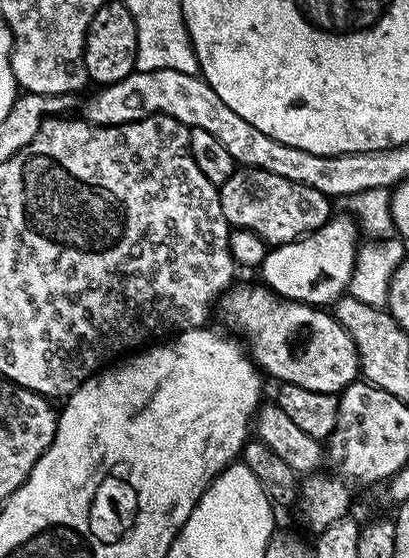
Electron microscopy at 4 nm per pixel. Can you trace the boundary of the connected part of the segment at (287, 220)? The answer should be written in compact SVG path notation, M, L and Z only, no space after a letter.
M246 167L236 168L223 185L218 186L221 211L228 226L236 230L256 233L268 246L288 245L320 229L333 216L332 198L326 197L317 187L305 187L305 183L293 183L273 175L273 171L261 171Z

